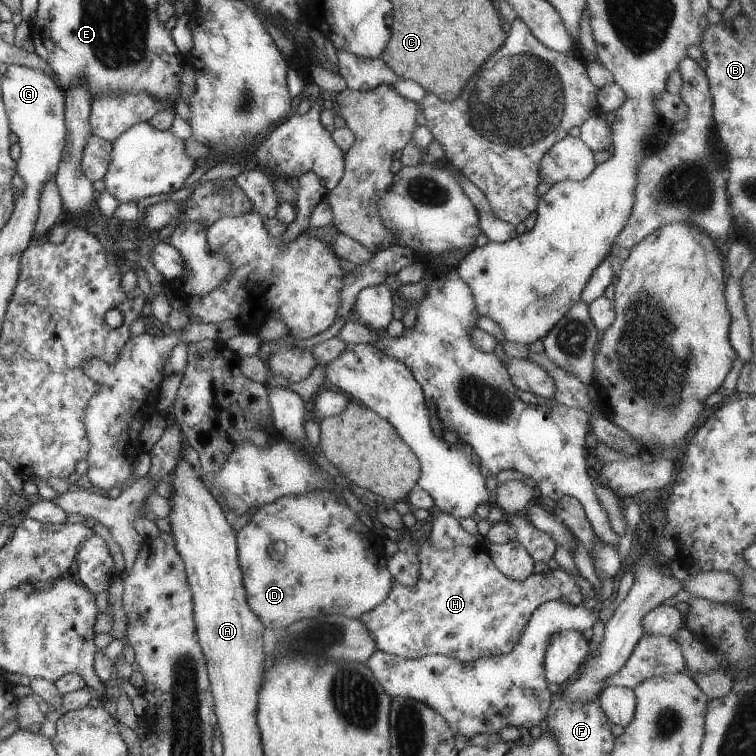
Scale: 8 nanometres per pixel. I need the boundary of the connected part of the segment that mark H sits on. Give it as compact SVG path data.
M428 538L416 554L417 563L420 564L417 585L414 588L406 588L392 580L390 594L385 600L359 618L373 640L376 651L405 659L417 659L431 654L448 655L463 663L469 663L478 657L506 654L518 642L531 614L541 604L560 599L569 605L579 605L583 600L580 588L569 574L559 567L551 569L546 575L532 573L523 581L507 579L491 562L483 540L473 545L459 544L438 549Z

